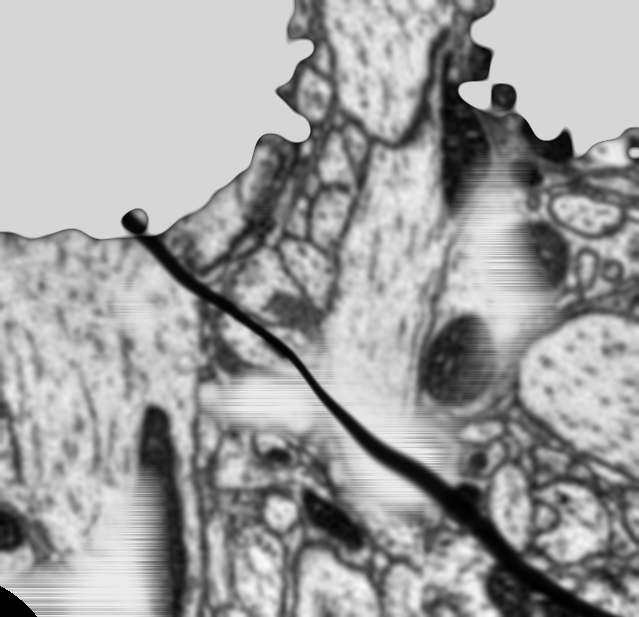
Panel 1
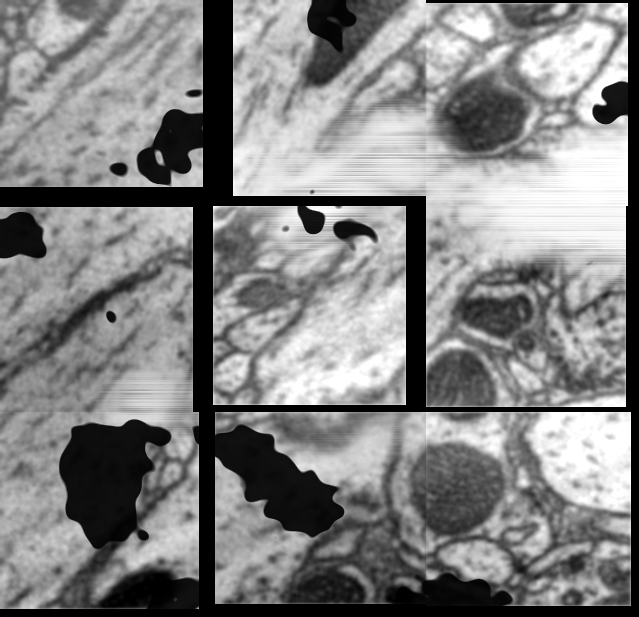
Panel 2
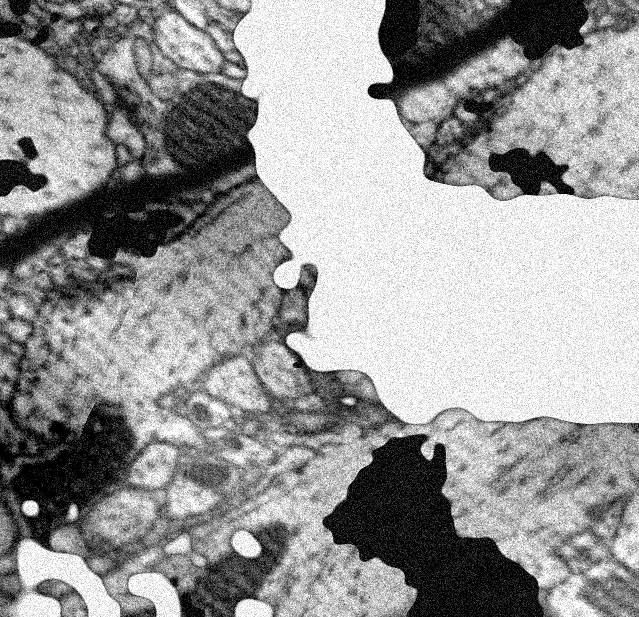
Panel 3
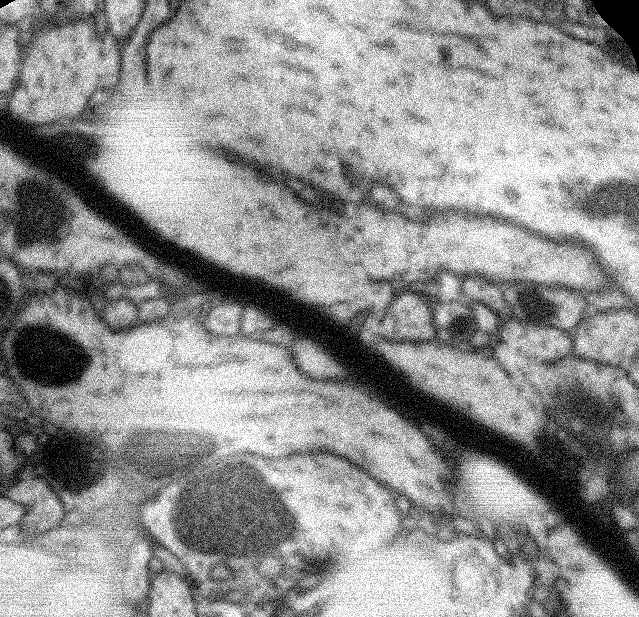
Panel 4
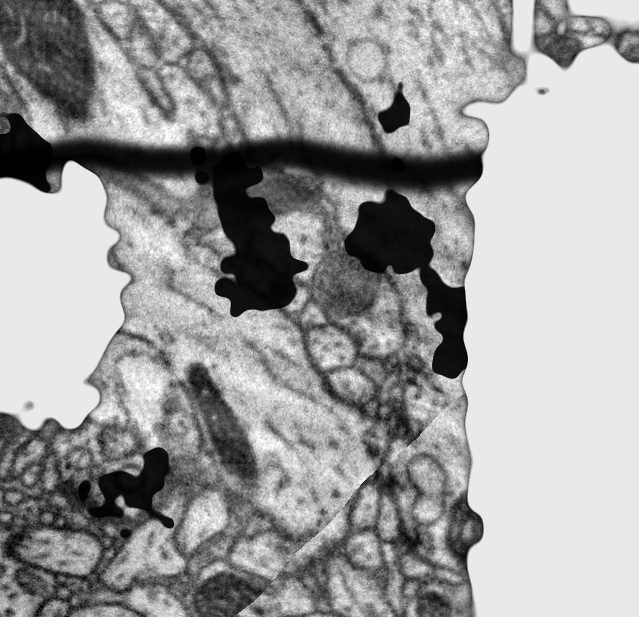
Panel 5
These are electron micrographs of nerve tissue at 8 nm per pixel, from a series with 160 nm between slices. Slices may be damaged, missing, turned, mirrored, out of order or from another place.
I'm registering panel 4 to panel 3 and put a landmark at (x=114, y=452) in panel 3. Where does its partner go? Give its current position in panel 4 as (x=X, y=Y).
(x=549, y=371)

